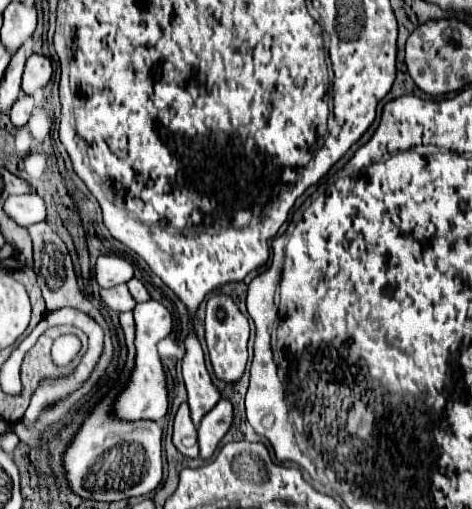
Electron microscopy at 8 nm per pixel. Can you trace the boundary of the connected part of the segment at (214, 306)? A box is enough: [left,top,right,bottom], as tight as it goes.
[205,293,249,383]

